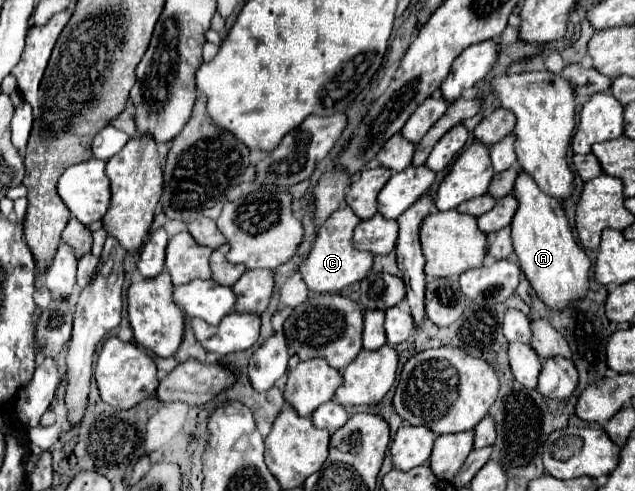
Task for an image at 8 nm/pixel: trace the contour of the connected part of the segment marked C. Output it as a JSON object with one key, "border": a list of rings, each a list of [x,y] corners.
{"border":[[[350,207],[334,211],[328,221],[318,229],[316,243],[312,251],[308,253],[306,261],[300,265],[300,275],[306,281],[308,289],[314,293],[338,293],[340,289],[362,281],[368,271],[372,269],[372,259],[374,255],[366,251],[358,251],[352,247],[352,231],[360,223],[360,219],[354,215]]]}

